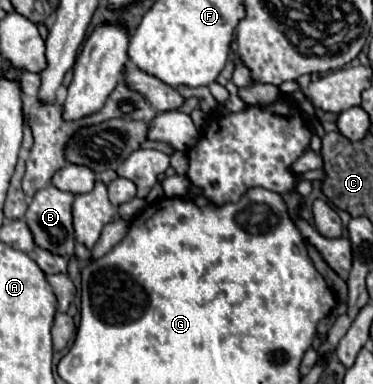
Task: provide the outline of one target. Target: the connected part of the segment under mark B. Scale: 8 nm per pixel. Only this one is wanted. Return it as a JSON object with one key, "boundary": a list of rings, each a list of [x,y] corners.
{"boundary":[[[48,185],[48,187],[40,189],[32,197],[32,201],[28,205],[26,219],[28,219],[28,227],[30,227],[38,247],[48,249],[48,251],[52,251],[56,255],[70,255],[70,257],[74,257],[76,239],[74,239],[74,229],[72,229],[72,201],[74,201],[72,193],[60,191],[54,185]]]}

